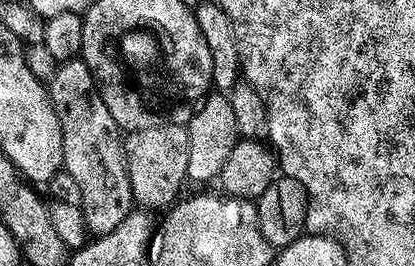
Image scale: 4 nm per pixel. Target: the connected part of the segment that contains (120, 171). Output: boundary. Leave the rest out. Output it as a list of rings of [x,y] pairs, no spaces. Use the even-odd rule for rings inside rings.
[[[74,59],[60,62],[49,78],[47,88],[53,110],[59,119],[59,127],[63,131],[64,172],[69,173],[71,179],[75,179],[75,184],[79,186],[79,192],[83,195],[80,207],[85,216],[85,226],[89,228],[90,234],[102,237],[115,231],[115,227],[119,227],[119,223],[123,223],[123,219],[127,219],[127,215],[135,209],[131,179],[127,175],[122,134],[117,128],[115,119],[111,119],[111,111],[107,111],[107,103],[103,103],[101,98],[99,82],[85,61]]]

